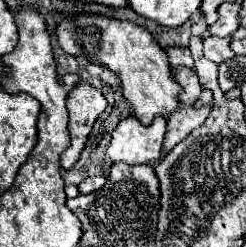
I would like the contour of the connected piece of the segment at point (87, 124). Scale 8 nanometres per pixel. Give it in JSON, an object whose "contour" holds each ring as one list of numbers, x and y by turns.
{"contour":[[79,81,67,95,67,111,69,111,69,147,61,153,61,167,71,169,79,159,79,153,85,147,85,141,91,133,95,119,105,111,107,101,99,89,91,87,85,81]]}

